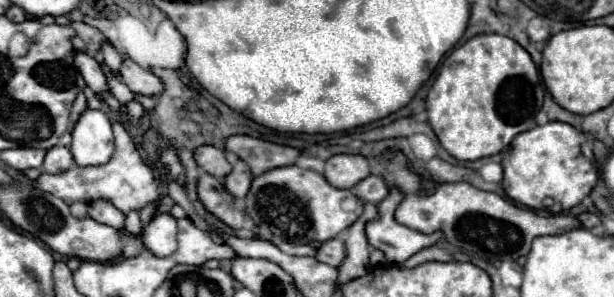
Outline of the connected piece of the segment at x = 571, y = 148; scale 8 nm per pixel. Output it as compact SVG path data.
M548 121L546 125L538 125L514 137L502 157L502 167L502 187L506 195L530 209L572 209L592 191L598 181L598 169L586 145L586 137L572 125L560 121Z

